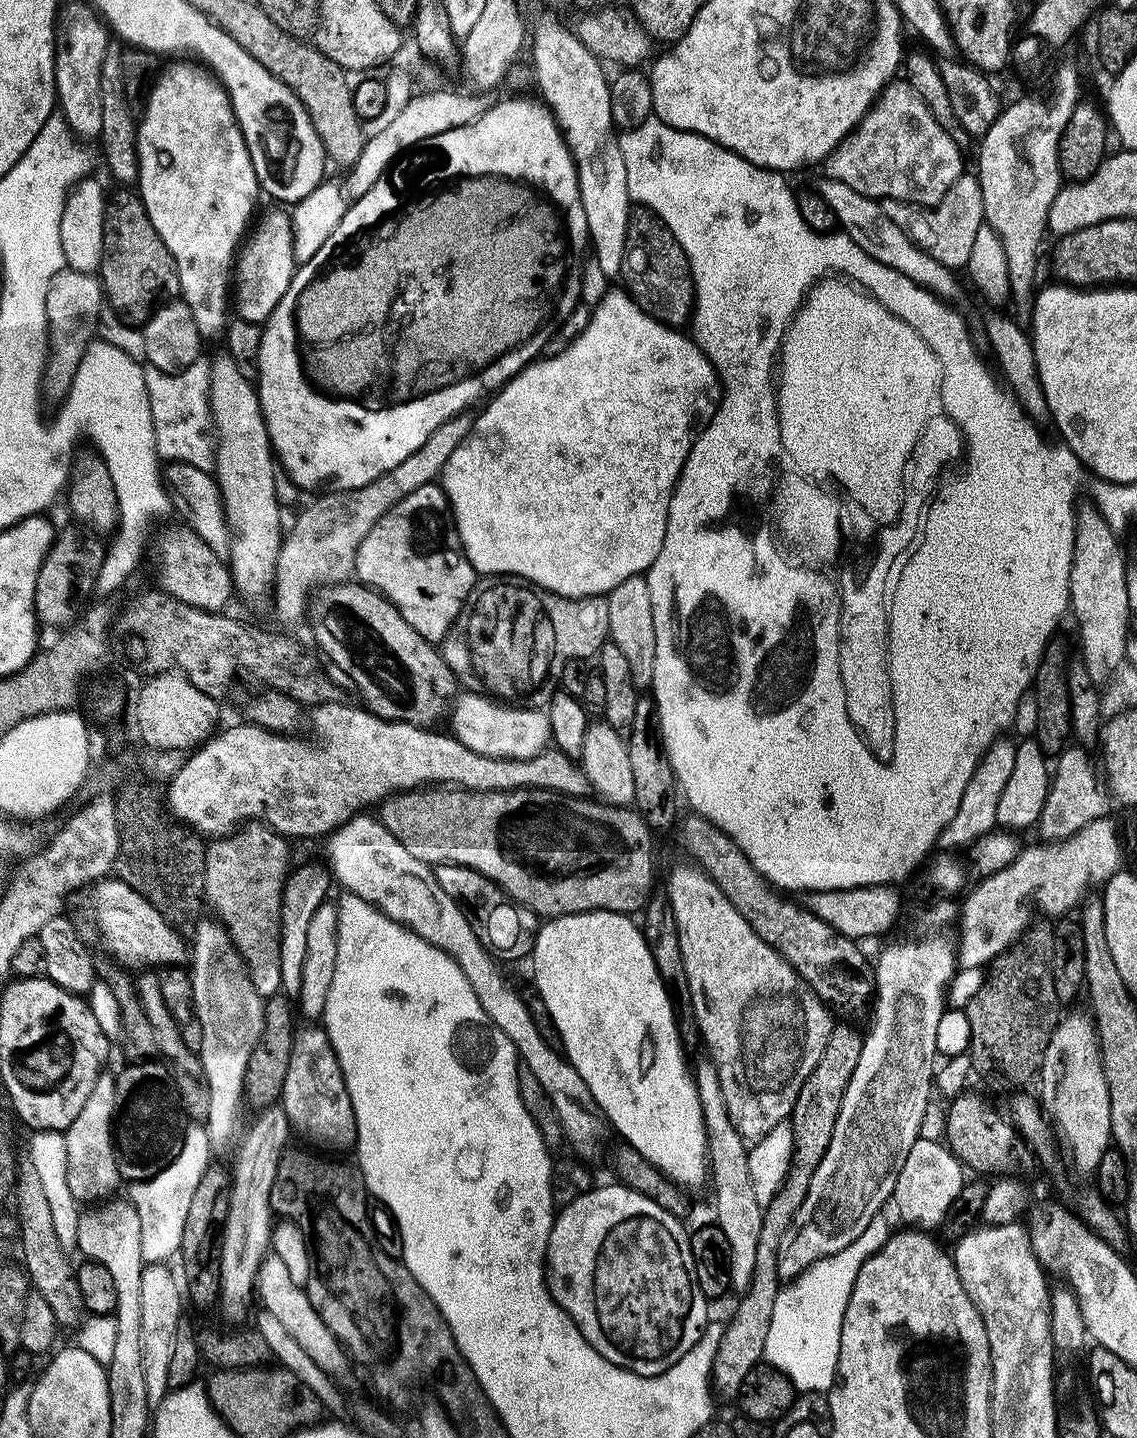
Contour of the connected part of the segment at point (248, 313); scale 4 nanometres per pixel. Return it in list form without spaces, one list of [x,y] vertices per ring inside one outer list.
[[[270,212],[247,235],[234,262],[234,310],[237,317],[257,325],[265,323],[289,288],[295,269],[291,217],[286,212]]]

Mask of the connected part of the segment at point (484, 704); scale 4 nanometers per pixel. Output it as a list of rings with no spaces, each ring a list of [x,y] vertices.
[[[471,690],[463,691],[455,697],[448,716],[449,722],[451,735],[460,744],[488,757],[529,760],[545,751],[552,740],[551,726],[545,711],[503,704]]]

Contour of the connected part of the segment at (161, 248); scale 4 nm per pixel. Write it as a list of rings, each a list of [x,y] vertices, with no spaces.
[[[135,191],[111,193],[104,214],[104,249],[98,279],[107,303],[128,324],[143,326],[161,304],[180,296],[178,270]]]

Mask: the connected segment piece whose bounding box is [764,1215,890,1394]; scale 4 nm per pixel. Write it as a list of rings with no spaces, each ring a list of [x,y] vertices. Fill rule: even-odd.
[[[883,1215],[872,1219],[870,1226],[862,1230],[862,1235],[855,1242],[850,1242],[842,1250],[829,1256],[823,1256],[814,1262],[795,1280],[781,1287],[778,1298],[774,1302],[774,1314],[770,1314],[770,1330],[766,1330],[764,1343],[764,1360],[769,1368],[776,1368],[789,1380],[797,1393],[831,1392],[836,1382],[836,1367],[840,1353],[840,1335],[842,1334],[842,1314],[846,1314],[846,1302],[850,1302],[850,1294],[854,1290],[854,1278],[858,1278],[858,1270],[862,1270],[862,1262],[870,1258],[888,1241],[890,1227]]]

